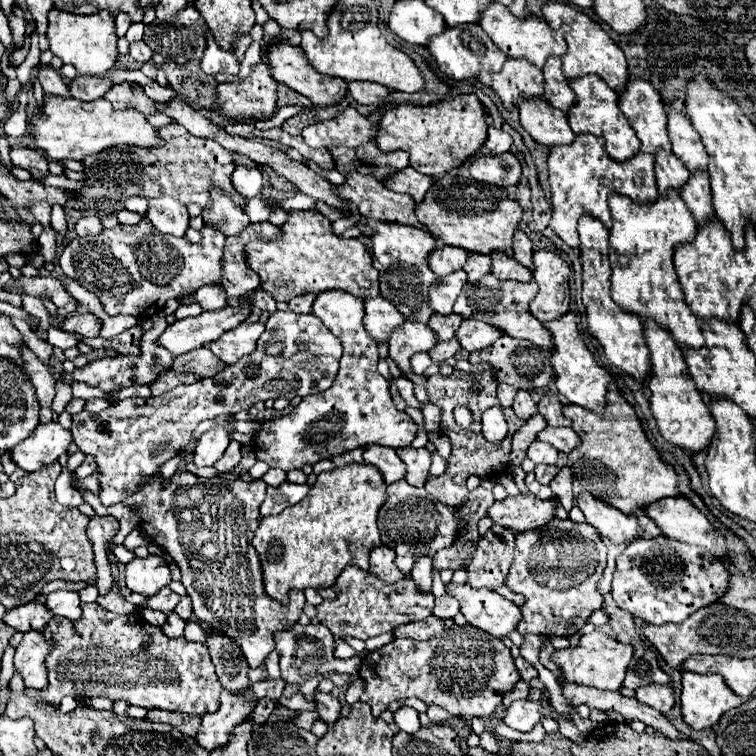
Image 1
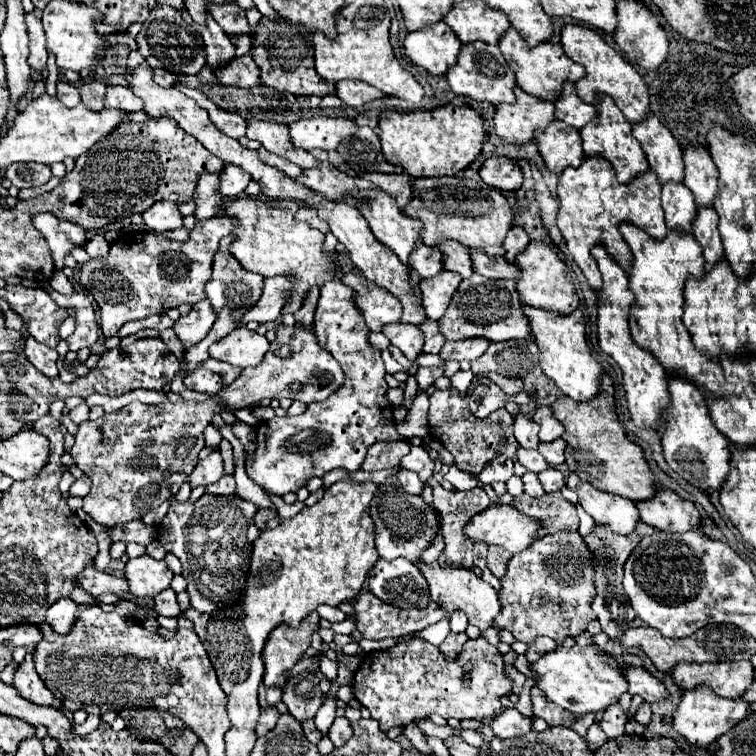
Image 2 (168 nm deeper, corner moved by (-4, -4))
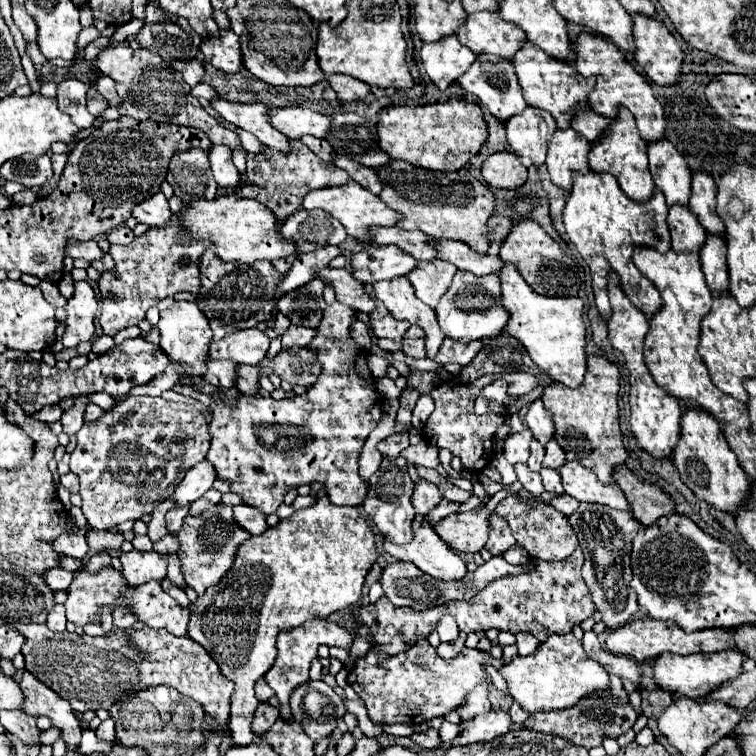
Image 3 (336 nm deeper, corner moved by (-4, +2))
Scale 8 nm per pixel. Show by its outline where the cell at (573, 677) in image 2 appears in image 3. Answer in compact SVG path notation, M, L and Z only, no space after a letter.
M551 634L551 638L541 642L533 654L513 656L509 664L499 668L499 674L507 682L507 696L513 698L527 714L571 708L589 692L605 690L609 686L607 670L585 654L581 640L577 640L573 634Z

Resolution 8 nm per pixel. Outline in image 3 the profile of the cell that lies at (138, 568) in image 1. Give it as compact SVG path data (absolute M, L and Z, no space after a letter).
M131 550L119 556L123 576L131 586L139 586L149 580L163 580L167 576L167 558L159 552Z

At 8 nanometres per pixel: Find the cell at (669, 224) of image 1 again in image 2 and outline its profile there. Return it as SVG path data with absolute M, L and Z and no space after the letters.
M623 222L619 228L623 240L627 242L633 254L633 264L627 272L627 278L631 284L631 292L635 296L635 304L631 306L629 312L629 326L635 344L653 352L653 356L663 364L665 370L683 372L699 388L705 388L713 394L731 396L733 388L727 386L721 366L713 362L709 356L703 356L695 348L691 334L681 322L685 280L689 274L701 276L705 270L701 244L695 240L691 232L679 232L677 228L667 230L667 236L663 240L649 236L647 232L643 232L643 228L637 228L627 222Z

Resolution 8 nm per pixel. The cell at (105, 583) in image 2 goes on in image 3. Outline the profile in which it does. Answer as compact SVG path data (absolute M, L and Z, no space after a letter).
M51 568L47 570L47 574L43 574L43 580L47 582L47 586L59 592L59 590L65 590L73 582L73 572L65 572L63 568Z

